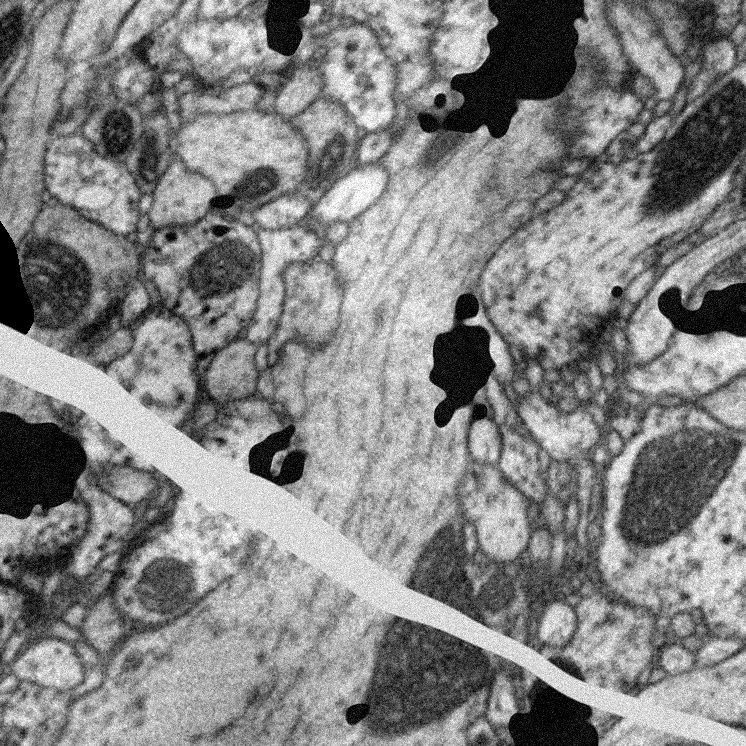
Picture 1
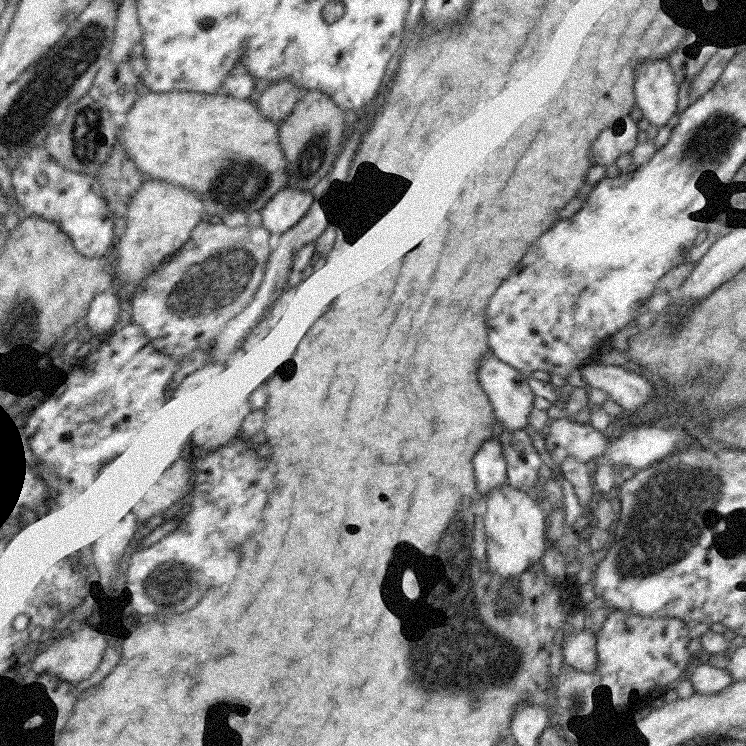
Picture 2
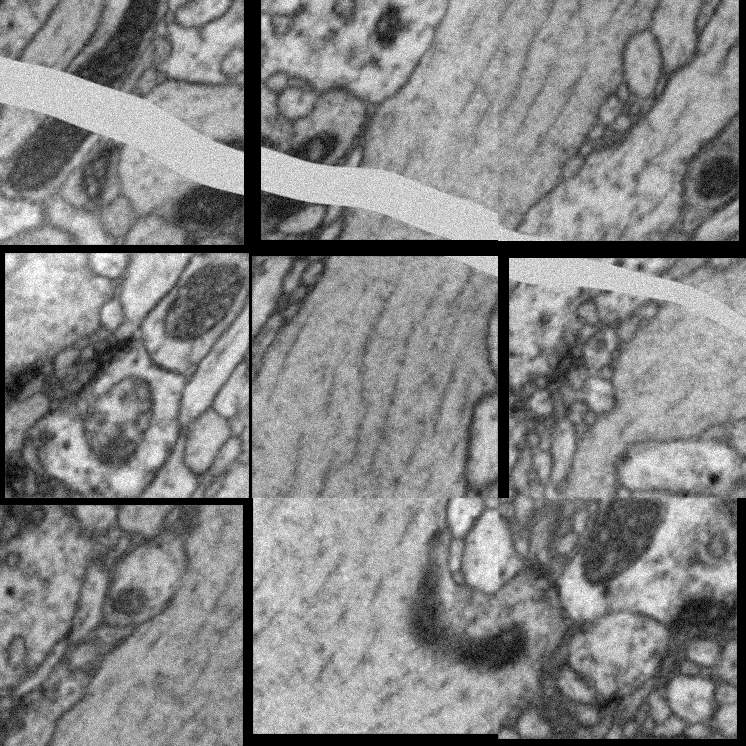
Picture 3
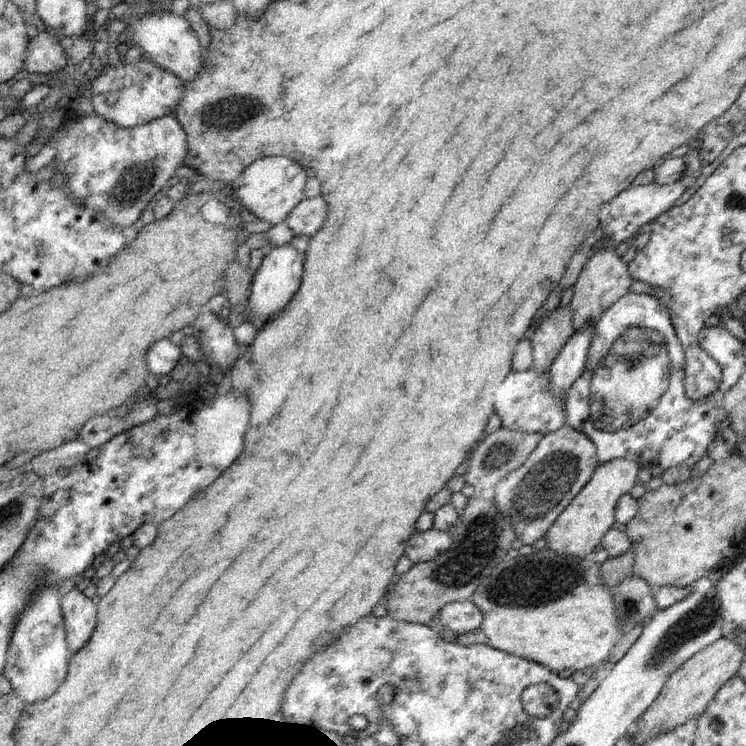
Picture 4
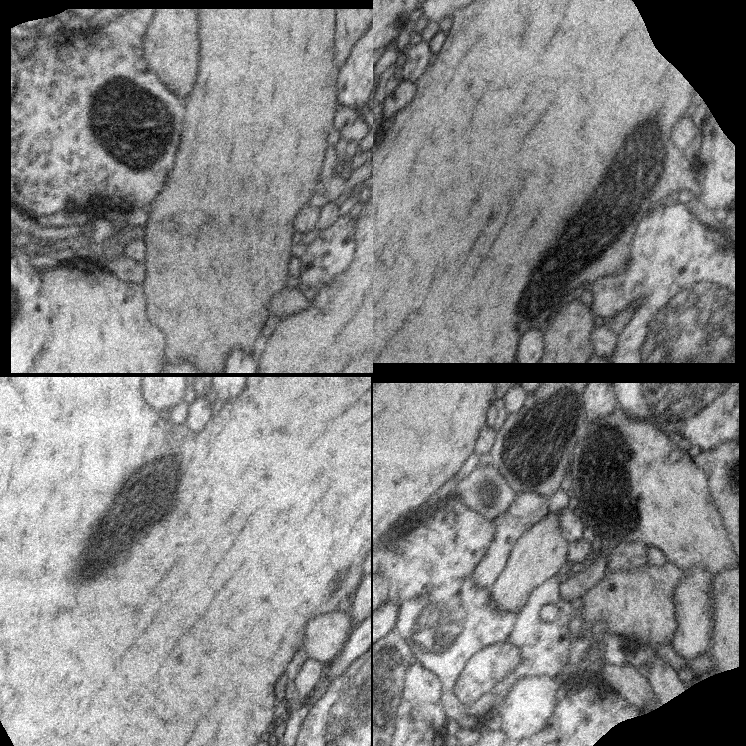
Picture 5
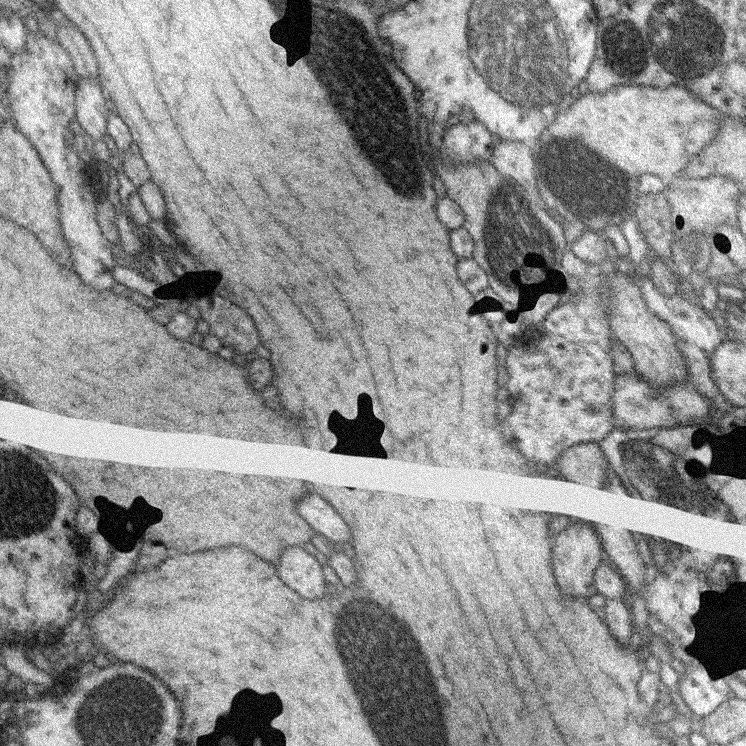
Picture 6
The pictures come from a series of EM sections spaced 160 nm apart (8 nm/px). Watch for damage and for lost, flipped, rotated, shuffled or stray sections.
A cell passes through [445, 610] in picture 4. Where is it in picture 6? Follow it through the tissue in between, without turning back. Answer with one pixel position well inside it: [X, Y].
[518, 162]

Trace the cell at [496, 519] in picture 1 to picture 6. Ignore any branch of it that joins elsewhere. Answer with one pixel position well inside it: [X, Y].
[302, 573]

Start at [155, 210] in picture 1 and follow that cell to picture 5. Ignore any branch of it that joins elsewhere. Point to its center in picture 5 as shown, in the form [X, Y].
[540, 553]

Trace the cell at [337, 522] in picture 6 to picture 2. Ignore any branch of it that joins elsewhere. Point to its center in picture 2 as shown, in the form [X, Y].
[508, 389]

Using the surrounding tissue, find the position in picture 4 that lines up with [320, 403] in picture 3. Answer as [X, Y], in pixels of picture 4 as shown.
[423, 382]

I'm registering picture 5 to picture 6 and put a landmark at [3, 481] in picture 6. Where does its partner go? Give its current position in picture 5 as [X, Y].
[137, 116]

